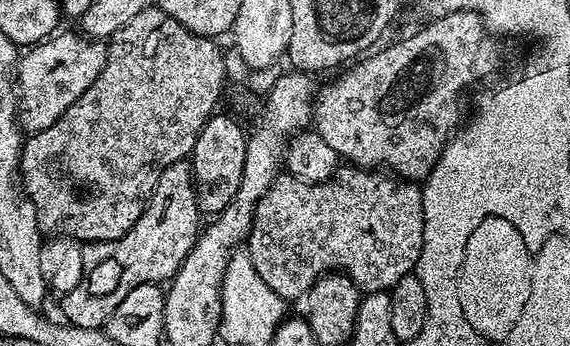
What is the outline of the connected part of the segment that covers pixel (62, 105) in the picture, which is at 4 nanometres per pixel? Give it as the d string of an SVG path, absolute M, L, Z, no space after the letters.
M53 34L43 43L35 44L19 56L16 68L18 84L18 122L25 132L50 129L102 73L108 56L107 42L97 41L83 34Z

